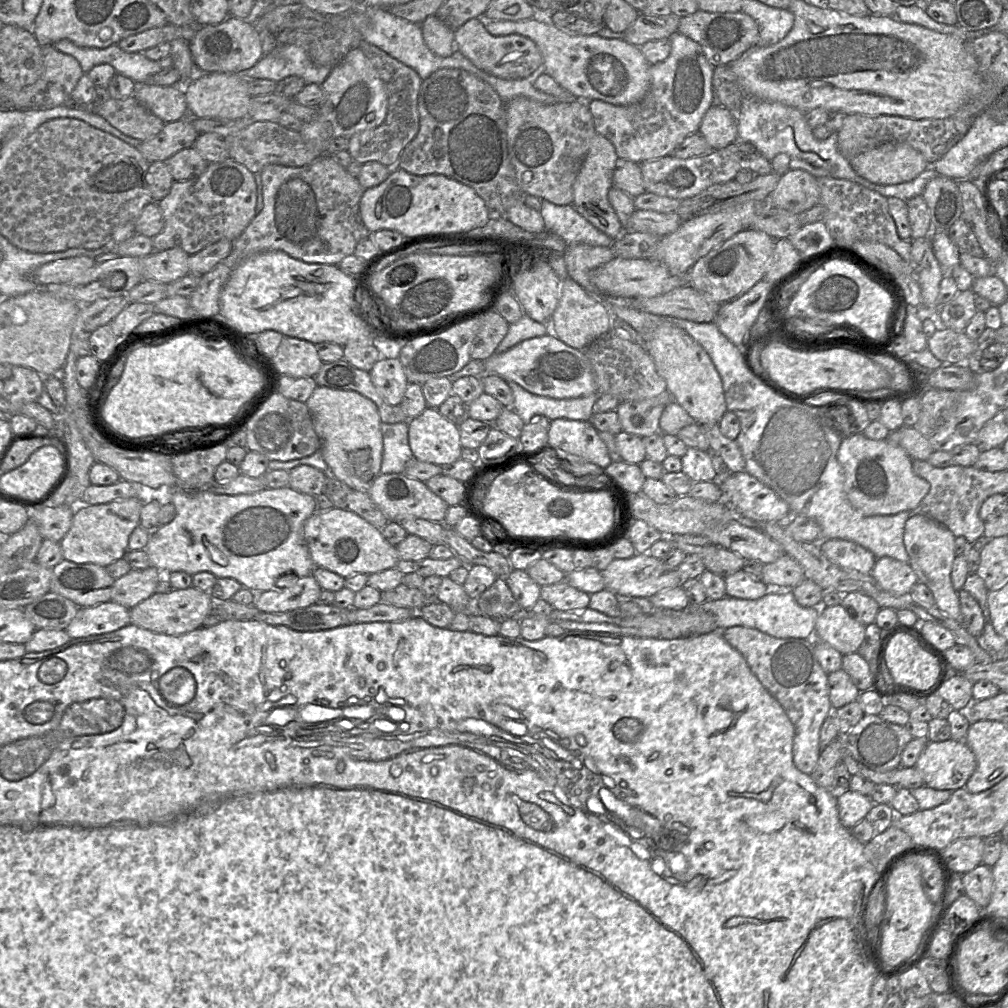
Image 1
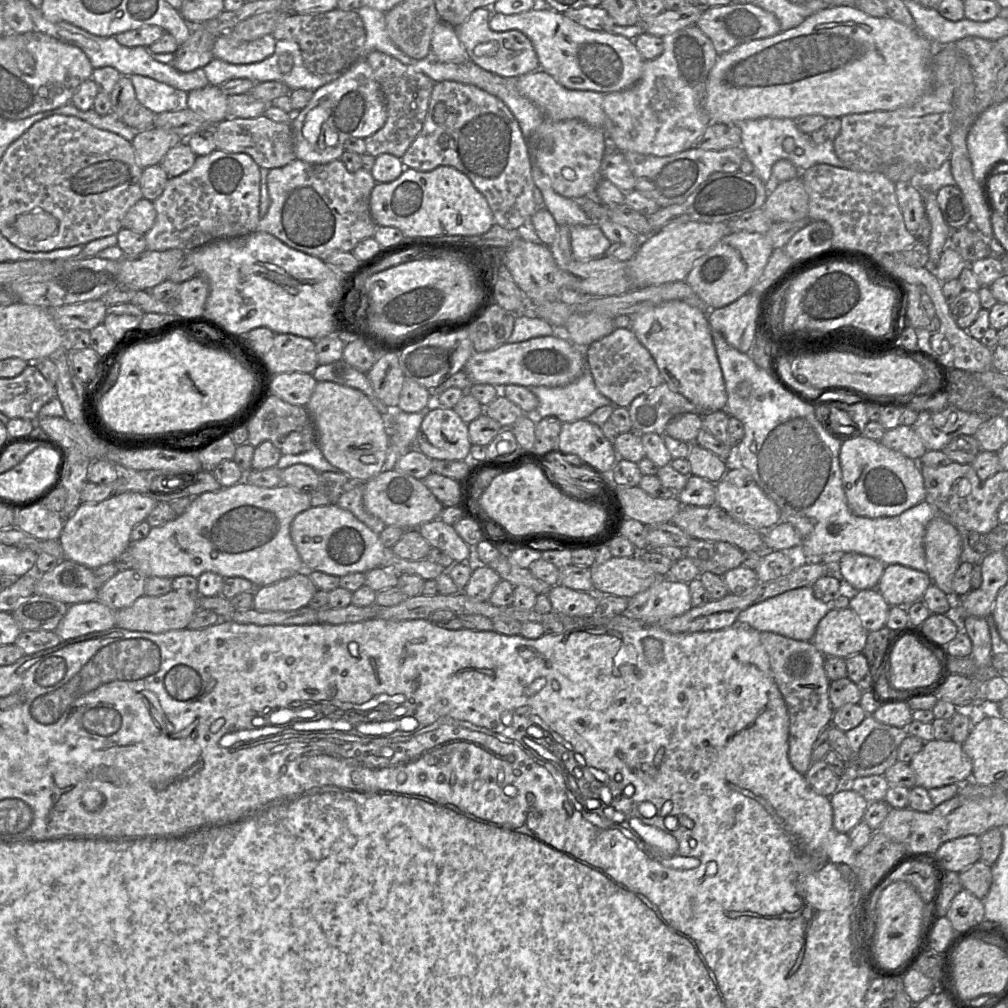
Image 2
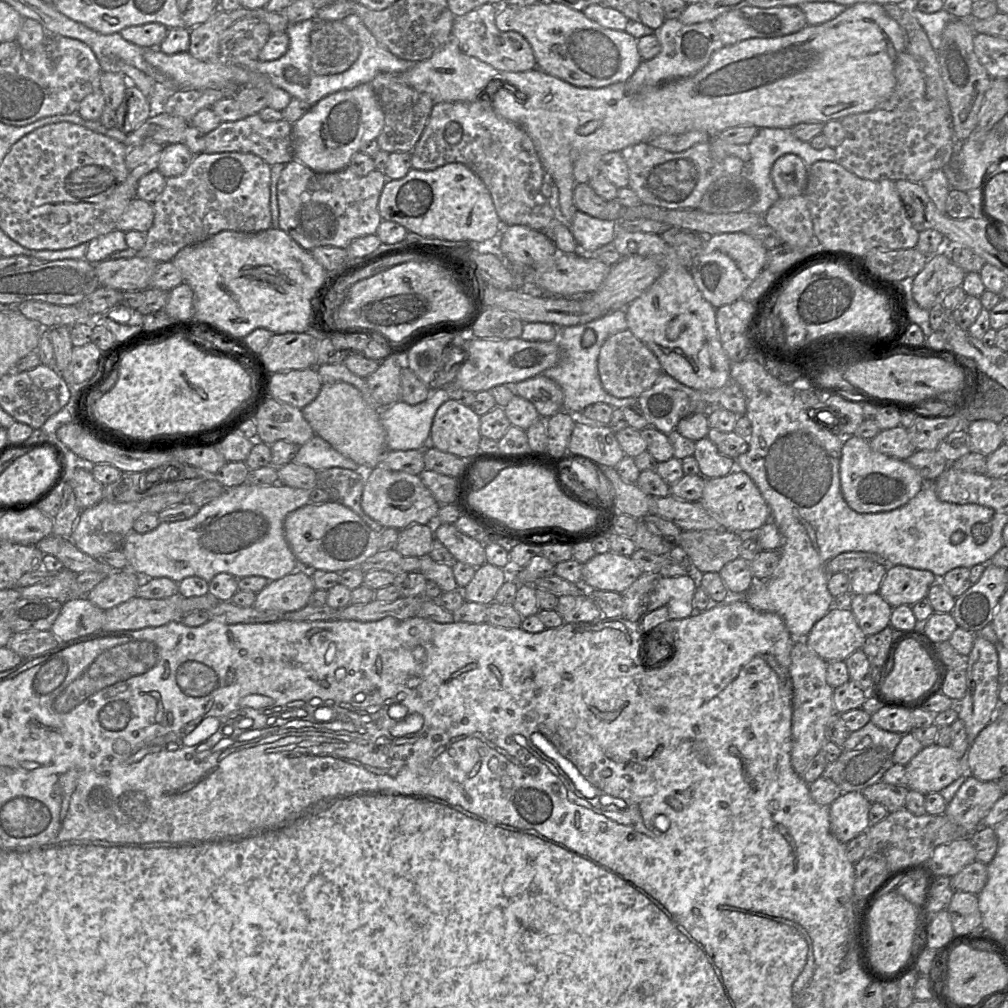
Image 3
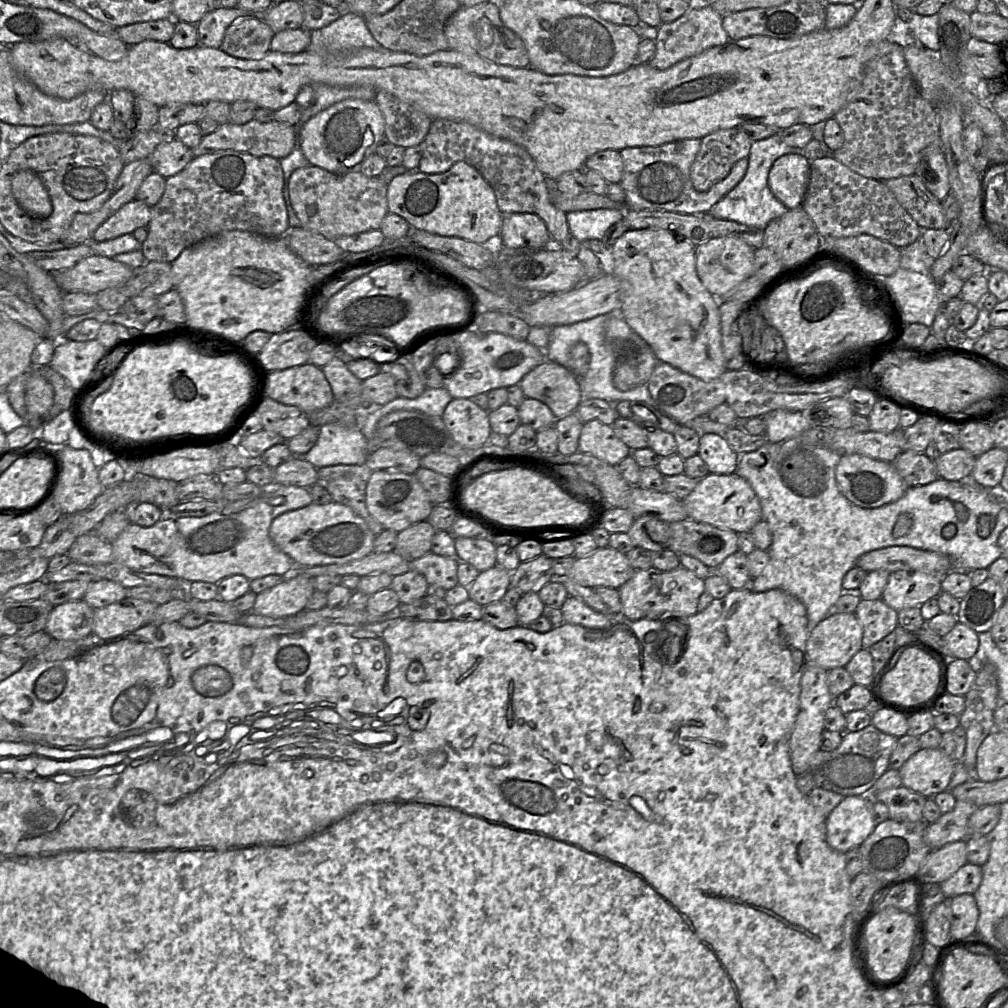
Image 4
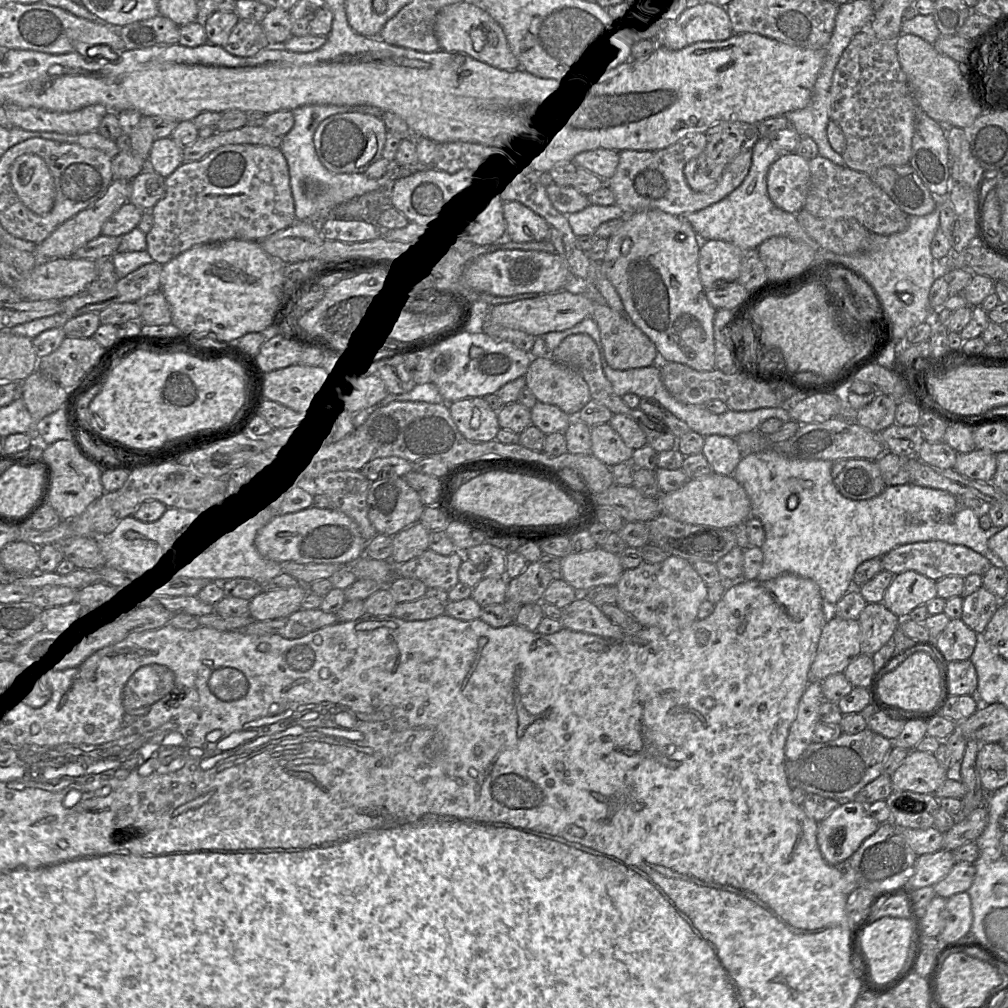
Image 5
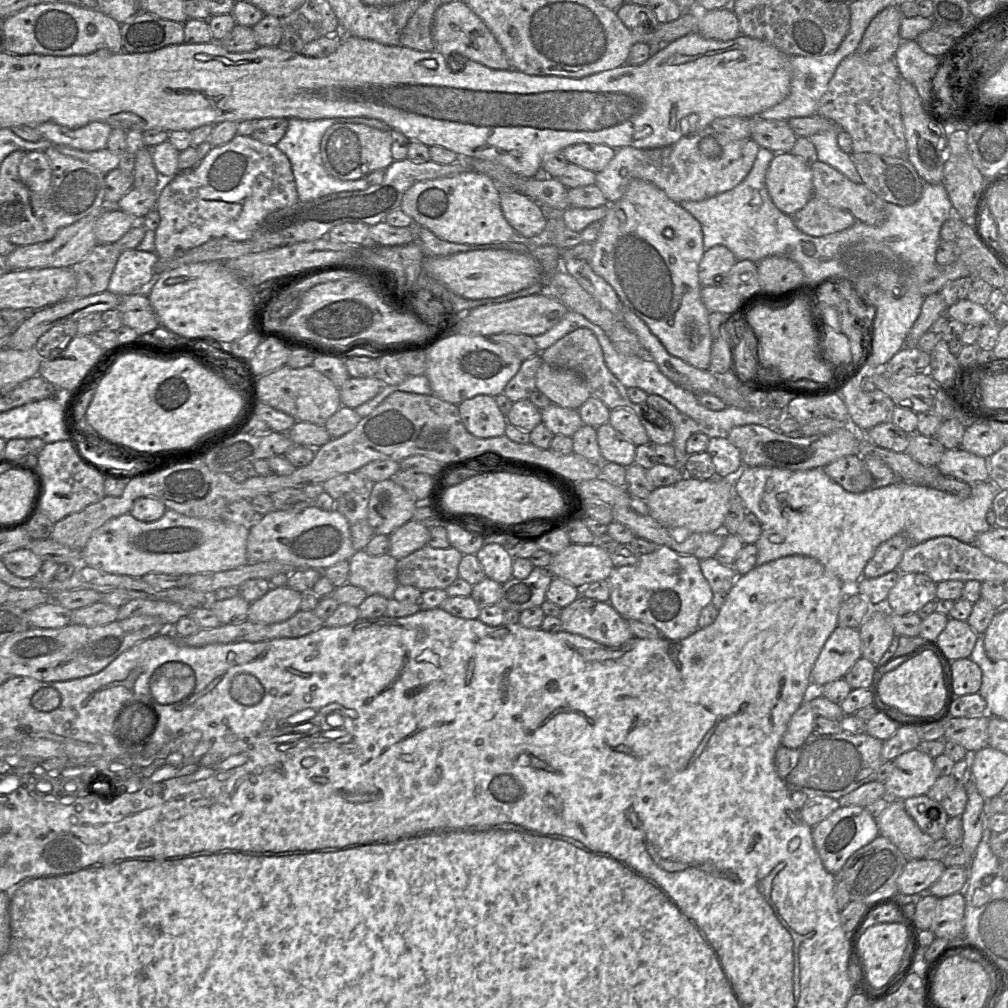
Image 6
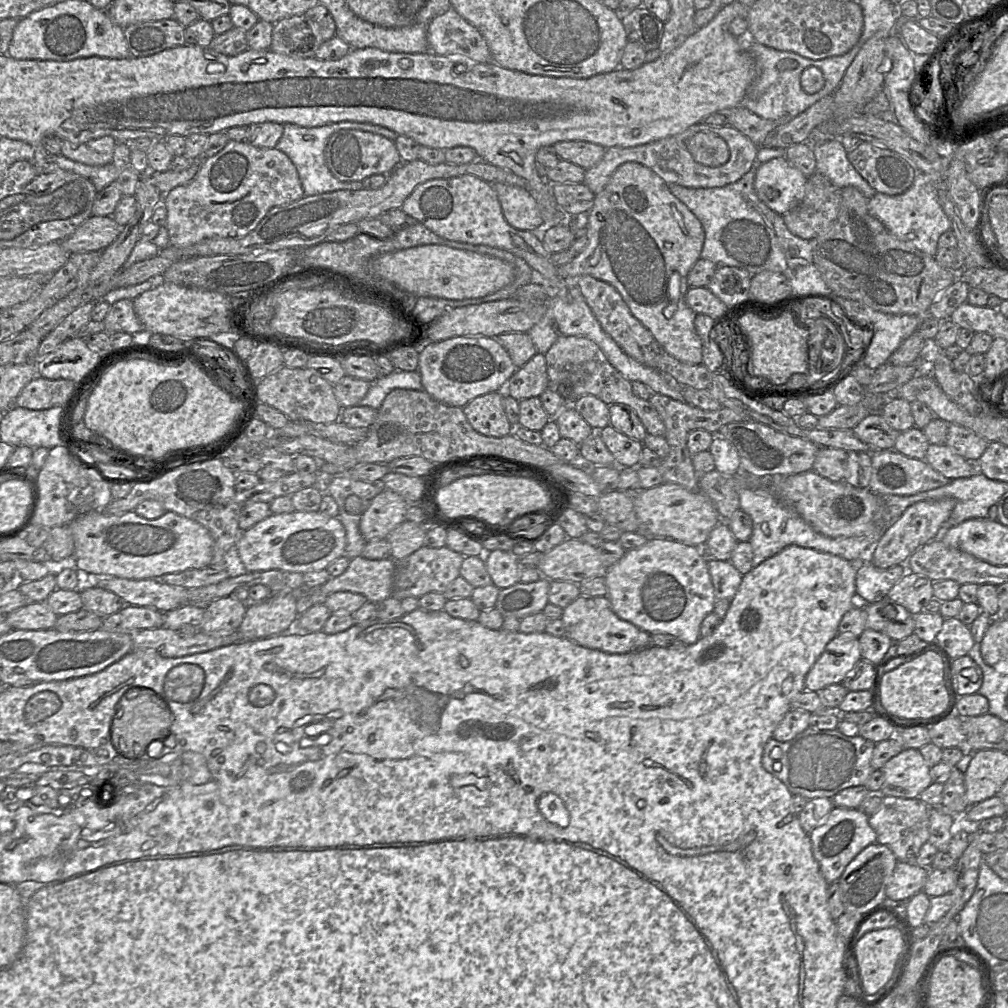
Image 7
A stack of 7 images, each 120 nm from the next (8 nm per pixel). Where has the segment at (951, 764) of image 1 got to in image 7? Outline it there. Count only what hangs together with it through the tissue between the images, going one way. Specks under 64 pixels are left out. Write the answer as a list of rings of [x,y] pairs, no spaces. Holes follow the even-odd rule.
[[[904,748],[881,768],[884,782],[882,796],[918,798],[931,783],[930,766],[919,749]]]

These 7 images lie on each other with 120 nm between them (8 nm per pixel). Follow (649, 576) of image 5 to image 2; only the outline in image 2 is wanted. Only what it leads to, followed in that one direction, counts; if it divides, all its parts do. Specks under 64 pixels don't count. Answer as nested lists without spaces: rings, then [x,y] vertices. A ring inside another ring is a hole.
[[[662,577],[645,591],[629,598],[628,606],[622,614],[651,625],[660,619],[684,614],[692,607],[688,583]]]

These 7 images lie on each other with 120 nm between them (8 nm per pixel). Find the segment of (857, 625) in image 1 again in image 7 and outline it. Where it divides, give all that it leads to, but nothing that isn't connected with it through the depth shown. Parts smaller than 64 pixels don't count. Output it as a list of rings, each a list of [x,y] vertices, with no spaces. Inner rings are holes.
[[[853,635],[835,636],[825,647],[823,653],[813,664],[805,678],[805,689],[819,692],[831,684],[842,683],[846,675],[862,659],[860,643]]]

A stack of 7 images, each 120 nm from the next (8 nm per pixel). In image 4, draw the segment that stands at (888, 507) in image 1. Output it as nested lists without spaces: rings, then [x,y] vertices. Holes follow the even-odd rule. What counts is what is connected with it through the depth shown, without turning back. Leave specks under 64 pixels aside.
[[[842,455],[835,470],[840,491],[853,504],[863,508],[876,508],[897,501],[907,486],[892,463],[865,455]]]

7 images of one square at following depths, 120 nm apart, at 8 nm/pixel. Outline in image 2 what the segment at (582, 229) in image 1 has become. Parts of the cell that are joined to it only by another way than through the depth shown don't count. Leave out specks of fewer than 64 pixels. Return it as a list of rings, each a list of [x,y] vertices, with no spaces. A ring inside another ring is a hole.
[[[535,163],[532,164],[532,178],[542,194],[544,208],[551,213],[558,226],[573,227],[593,223],[577,200],[563,197],[553,190],[549,178],[541,172]]]

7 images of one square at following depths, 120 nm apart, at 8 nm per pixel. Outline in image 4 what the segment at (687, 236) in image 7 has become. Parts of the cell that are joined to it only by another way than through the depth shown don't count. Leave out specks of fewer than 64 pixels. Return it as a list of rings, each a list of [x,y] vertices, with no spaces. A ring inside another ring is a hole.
[[[647,228],[628,230],[613,244],[610,253],[609,269],[622,282],[622,305],[619,315],[630,328],[642,337],[651,347],[659,362],[664,362],[691,376],[703,381],[711,381],[720,377],[725,371],[725,362],[722,349],[722,333],[719,313],[719,299],[712,295],[700,281],[696,271],[695,245],[684,237],[679,237],[672,232],[660,228]]]

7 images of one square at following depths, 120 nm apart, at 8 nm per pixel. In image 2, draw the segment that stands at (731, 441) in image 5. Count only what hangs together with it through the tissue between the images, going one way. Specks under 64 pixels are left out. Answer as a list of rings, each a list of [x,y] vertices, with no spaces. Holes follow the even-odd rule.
[[[690,443],[687,457],[691,474],[718,483],[728,471],[727,462],[697,443]]]

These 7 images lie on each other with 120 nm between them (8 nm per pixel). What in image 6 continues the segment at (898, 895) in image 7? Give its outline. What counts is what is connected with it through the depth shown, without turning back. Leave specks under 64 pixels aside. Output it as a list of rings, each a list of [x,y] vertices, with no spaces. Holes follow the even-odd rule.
[[[908,859],[898,878],[898,893],[912,895],[927,893],[943,874],[944,864],[933,859]]]

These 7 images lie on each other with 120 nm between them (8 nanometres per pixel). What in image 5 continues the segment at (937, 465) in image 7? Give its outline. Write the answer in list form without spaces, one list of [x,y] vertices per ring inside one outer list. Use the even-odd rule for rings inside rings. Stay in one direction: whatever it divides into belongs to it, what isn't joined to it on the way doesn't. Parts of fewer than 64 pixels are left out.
[[[984,449],[958,453],[954,470],[978,482],[992,482],[996,472],[996,454]]]

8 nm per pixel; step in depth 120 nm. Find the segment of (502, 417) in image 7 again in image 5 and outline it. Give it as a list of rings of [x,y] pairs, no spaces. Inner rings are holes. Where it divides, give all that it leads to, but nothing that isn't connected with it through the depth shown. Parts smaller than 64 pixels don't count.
[[[483,397],[457,400],[448,404],[450,415],[460,433],[471,442],[487,442],[496,439],[500,429],[497,412],[492,410]]]

